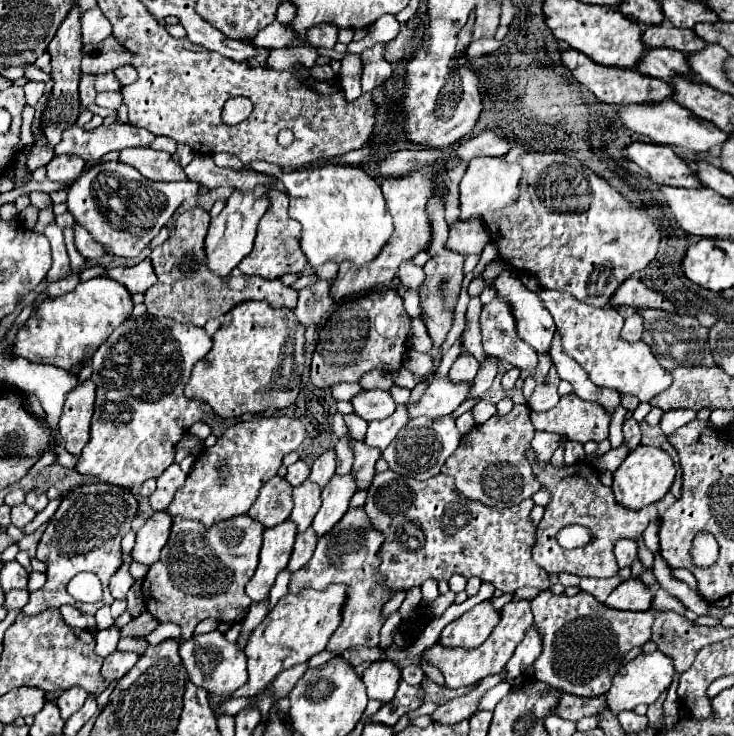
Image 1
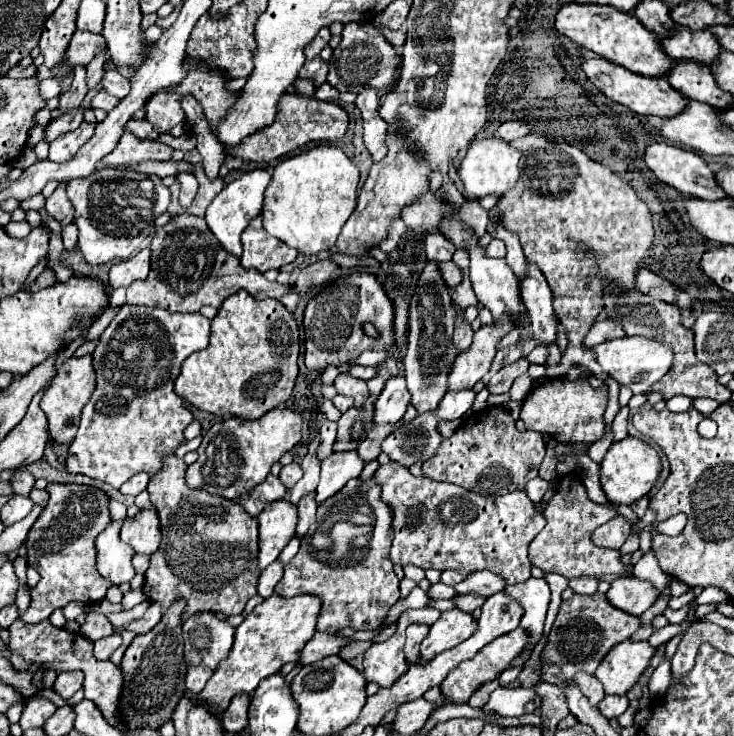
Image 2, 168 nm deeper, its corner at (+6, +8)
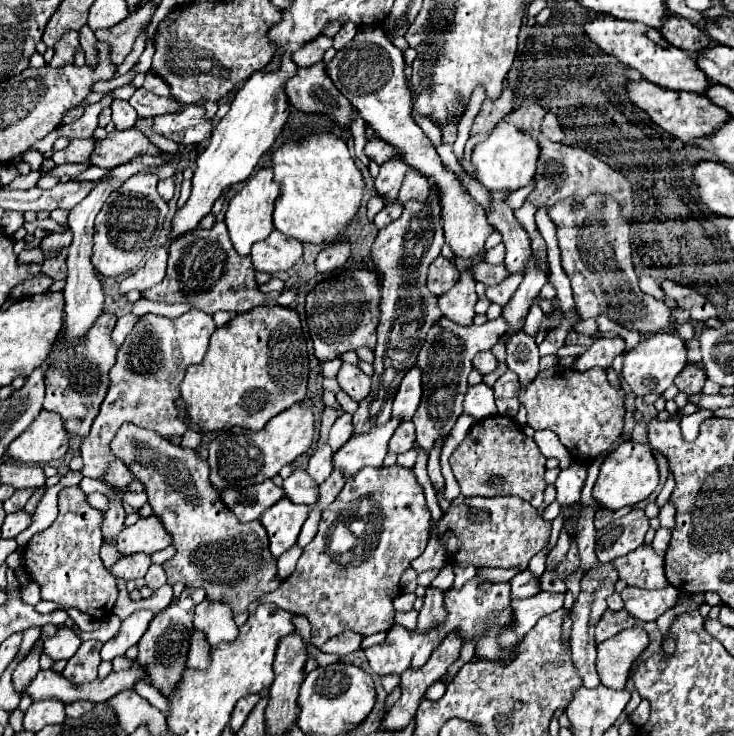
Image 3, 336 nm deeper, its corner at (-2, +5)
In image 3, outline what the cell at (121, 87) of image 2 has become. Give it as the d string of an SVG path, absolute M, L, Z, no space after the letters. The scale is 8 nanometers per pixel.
M138 88L128 102L136 108L138 116L162 116L180 110L180 102L176 102L174 98L156 96L152 92L146 92L144 88Z

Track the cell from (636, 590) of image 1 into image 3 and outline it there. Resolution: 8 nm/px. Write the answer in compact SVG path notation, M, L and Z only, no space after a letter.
M626 586L620 596L626 604L626 610L630 610L636 620L656 622L658 616L676 606L678 594L680 592L674 586L666 586L662 590L644 590Z

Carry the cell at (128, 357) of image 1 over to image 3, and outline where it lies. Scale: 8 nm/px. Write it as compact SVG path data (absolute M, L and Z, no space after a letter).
M192 308L174 320L154 314L142 316L142 320L134 326L132 334L118 350L118 360L110 370L110 388L106 400L102 402L100 414L96 416L90 434L82 442L84 476L110 476L114 484L134 482L134 476L130 476L130 470L122 466L122 460L110 454L110 442L122 422L134 422L142 428L150 428L164 438L182 436L186 432L186 424L178 418L174 406L176 398L180 396L178 384L182 382L186 368L198 364L204 358L208 350L208 340L214 330L216 324L212 316L198 308Z

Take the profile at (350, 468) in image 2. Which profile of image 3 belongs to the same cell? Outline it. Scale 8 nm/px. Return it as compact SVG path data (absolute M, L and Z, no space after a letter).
M390 418L384 426L372 428L366 434L352 436L336 454L334 454L334 466L344 470L344 478L354 476L364 466L382 466L384 456L388 454L388 440L392 438L394 430L402 418Z

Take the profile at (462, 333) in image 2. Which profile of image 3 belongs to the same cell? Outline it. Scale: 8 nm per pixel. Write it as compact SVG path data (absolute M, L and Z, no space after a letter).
M482 256L470 258L470 260L456 258L454 264L460 270L460 280L448 292L438 296L438 308L442 310L442 314L448 320L458 322L460 326L470 326L472 318L474 318L474 304L476 304L478 296L476 296L476 290L474 290L476 280L474 280L470 268L476 266L480 258Z

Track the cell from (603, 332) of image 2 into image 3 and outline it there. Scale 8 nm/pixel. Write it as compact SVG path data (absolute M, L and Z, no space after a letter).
M596 338L594 344L576 360L576 370L586 372L594 366L608 368L612 360L622 354L624 340L622 338Z

